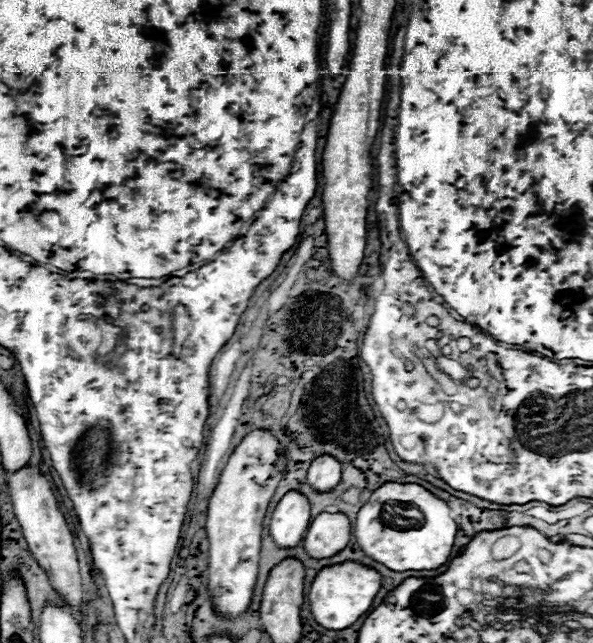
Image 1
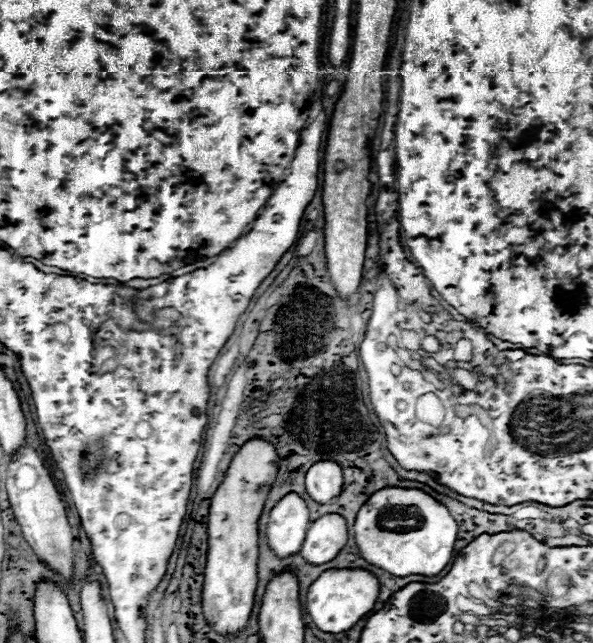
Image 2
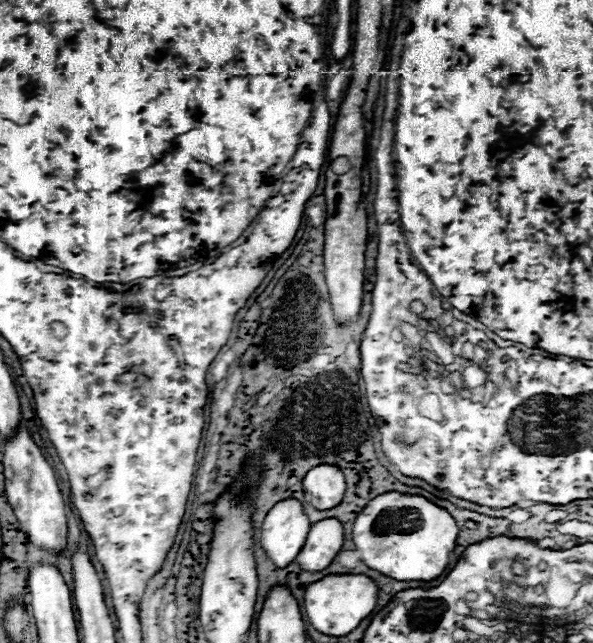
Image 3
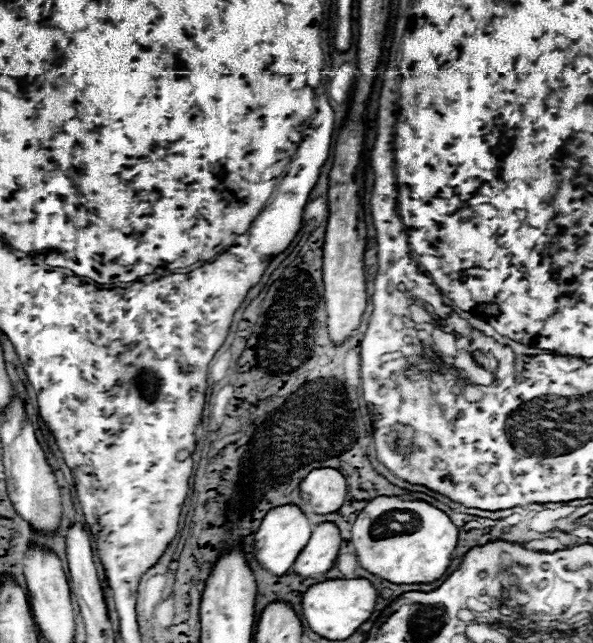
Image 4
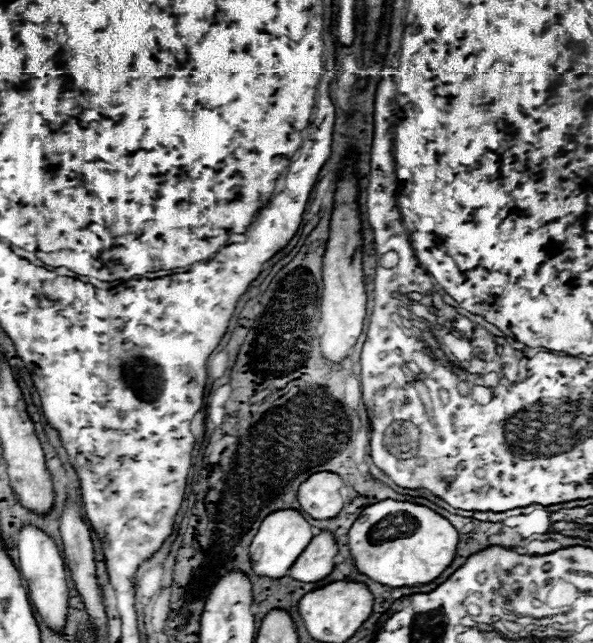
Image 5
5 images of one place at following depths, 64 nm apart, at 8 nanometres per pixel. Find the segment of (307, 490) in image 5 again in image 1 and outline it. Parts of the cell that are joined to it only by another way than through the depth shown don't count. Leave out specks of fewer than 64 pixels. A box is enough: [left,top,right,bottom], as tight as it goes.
[308,454,342,492]

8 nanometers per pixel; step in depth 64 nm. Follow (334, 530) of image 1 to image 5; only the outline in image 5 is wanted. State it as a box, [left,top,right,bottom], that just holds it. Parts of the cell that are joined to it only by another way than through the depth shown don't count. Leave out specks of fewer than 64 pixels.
[288,530,338,582]

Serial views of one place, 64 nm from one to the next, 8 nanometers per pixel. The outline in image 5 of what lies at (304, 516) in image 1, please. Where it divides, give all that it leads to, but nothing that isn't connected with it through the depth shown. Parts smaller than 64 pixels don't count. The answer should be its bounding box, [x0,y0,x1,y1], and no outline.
[250,508,312,578]

